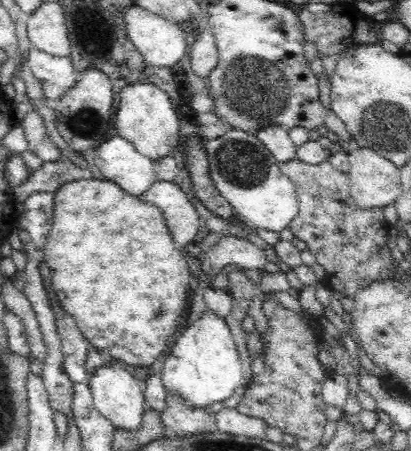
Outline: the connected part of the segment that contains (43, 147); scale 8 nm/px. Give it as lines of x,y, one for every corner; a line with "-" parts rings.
35,110
27,112
19,125
27,138
28,150
37,155
44,163
62,161
61,151
51,142
43,118

